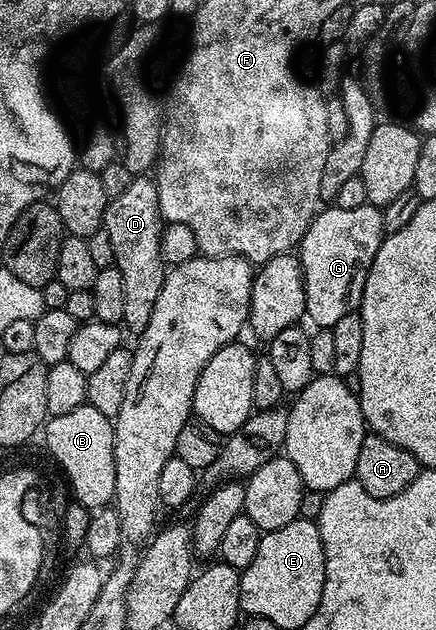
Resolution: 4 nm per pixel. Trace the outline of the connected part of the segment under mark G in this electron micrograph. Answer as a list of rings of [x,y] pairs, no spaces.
[[[369,203],[361,205],[360,207],[352,207],[351,209],[326,207],[315,217],[314,222],[308,227],[308,231],[302,236],[302,244],[300,246],[300,260],[302,262],[302,274],[304,275],[304,287],[306,288],[306,317],[309,320],[314,320],[316,323],[315,326],[333,327],[336,323],[340,323],[340,319],[344,319],[344,315],[355,312],[361,306],[364,283],[368,279],[368,271],[372,267],[372,259],[376,259],[376,251],[382,246],[383,236],[382,209],[379,206]]]

